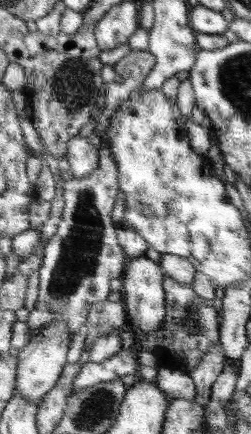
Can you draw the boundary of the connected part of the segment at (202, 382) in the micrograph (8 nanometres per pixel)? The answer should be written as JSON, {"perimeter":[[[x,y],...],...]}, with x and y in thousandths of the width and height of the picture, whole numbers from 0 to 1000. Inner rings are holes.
{"perimeter":[[[880,788],[841,793],[829,811],[801,825],[797,839],[753,864],[773,885],[765,922],[817,938],[845,924],[845,894],[853,878],[896,848],[896,820]]]}

